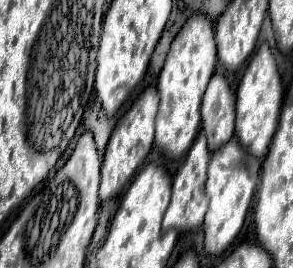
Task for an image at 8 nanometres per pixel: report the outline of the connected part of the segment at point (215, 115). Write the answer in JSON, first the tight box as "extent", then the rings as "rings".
{"extent":[201,73,235,151],"rings":[[[215,73],[201,103],[201,127],[207,133],[211,151],[231,139],[235,129],[235,93],[227,79]]]}

